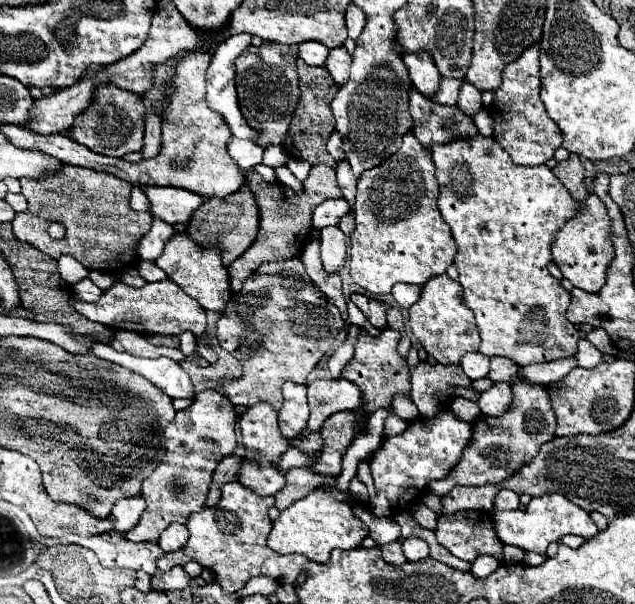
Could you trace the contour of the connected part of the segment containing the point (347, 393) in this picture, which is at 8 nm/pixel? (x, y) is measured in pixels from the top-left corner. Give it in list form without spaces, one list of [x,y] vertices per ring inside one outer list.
[[[316,379],[308,383],[308,405],[310,405],[310,431],[320,431],[322,423],[338,411],[358,411],[362,409],[362,391],[358,385],[346,379]]]

